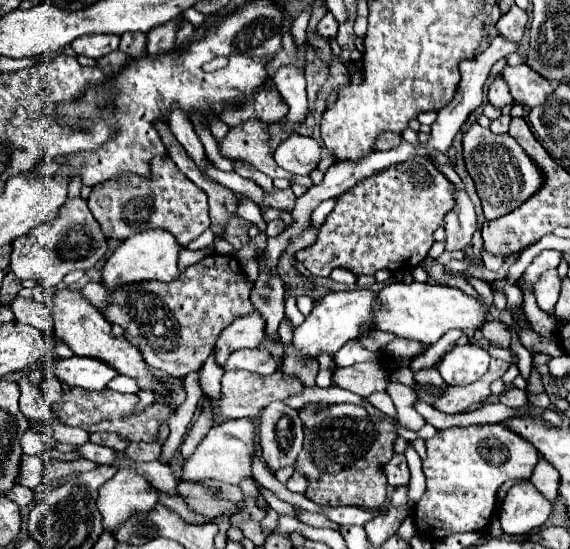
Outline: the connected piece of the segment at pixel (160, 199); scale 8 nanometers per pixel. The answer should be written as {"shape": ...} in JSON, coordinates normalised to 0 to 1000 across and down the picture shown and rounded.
{"shape":[[[295,282],[270,286],[270,293],[263,297],[263,322],[214,315],[204,326],[165,337],[154,359],[154,373],[182,428],[207,439],[218,439],[256,417],[288,417],[298,421],[319,450],[326,450],[368,413],[361,352],[344,341]]]}

